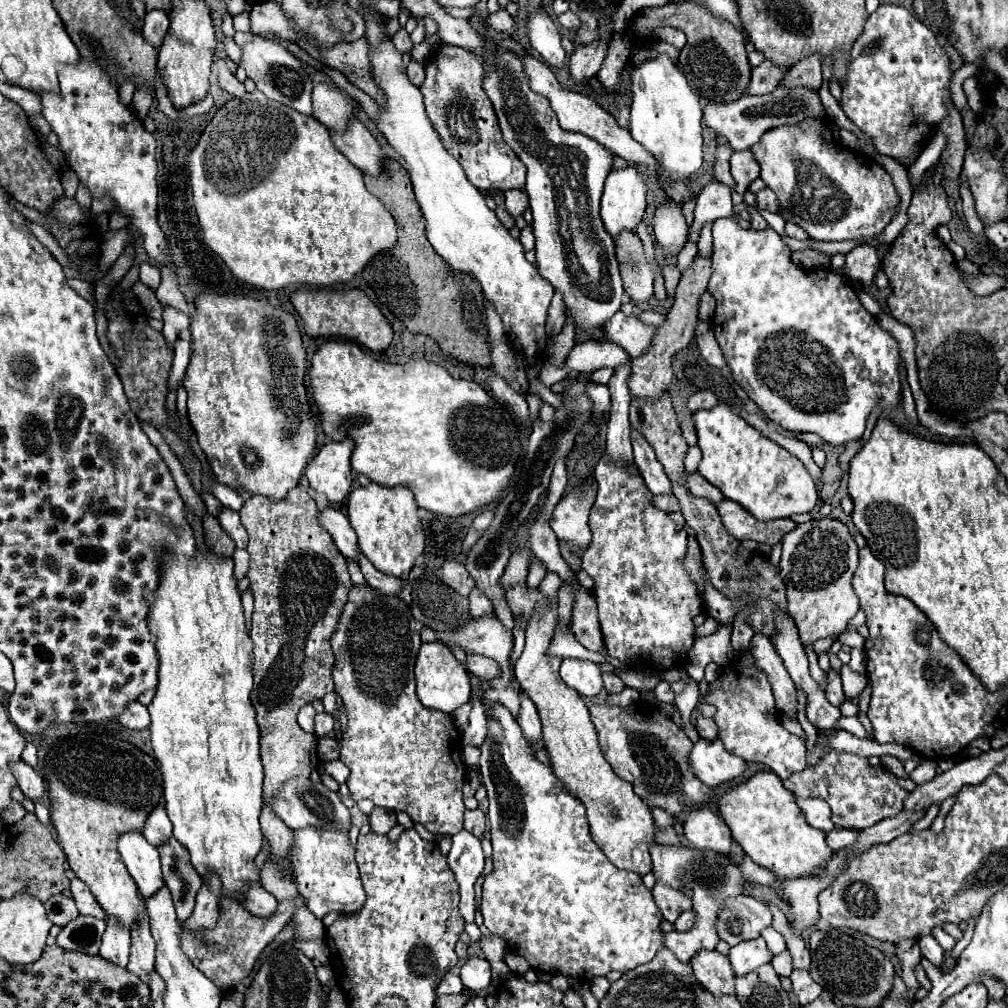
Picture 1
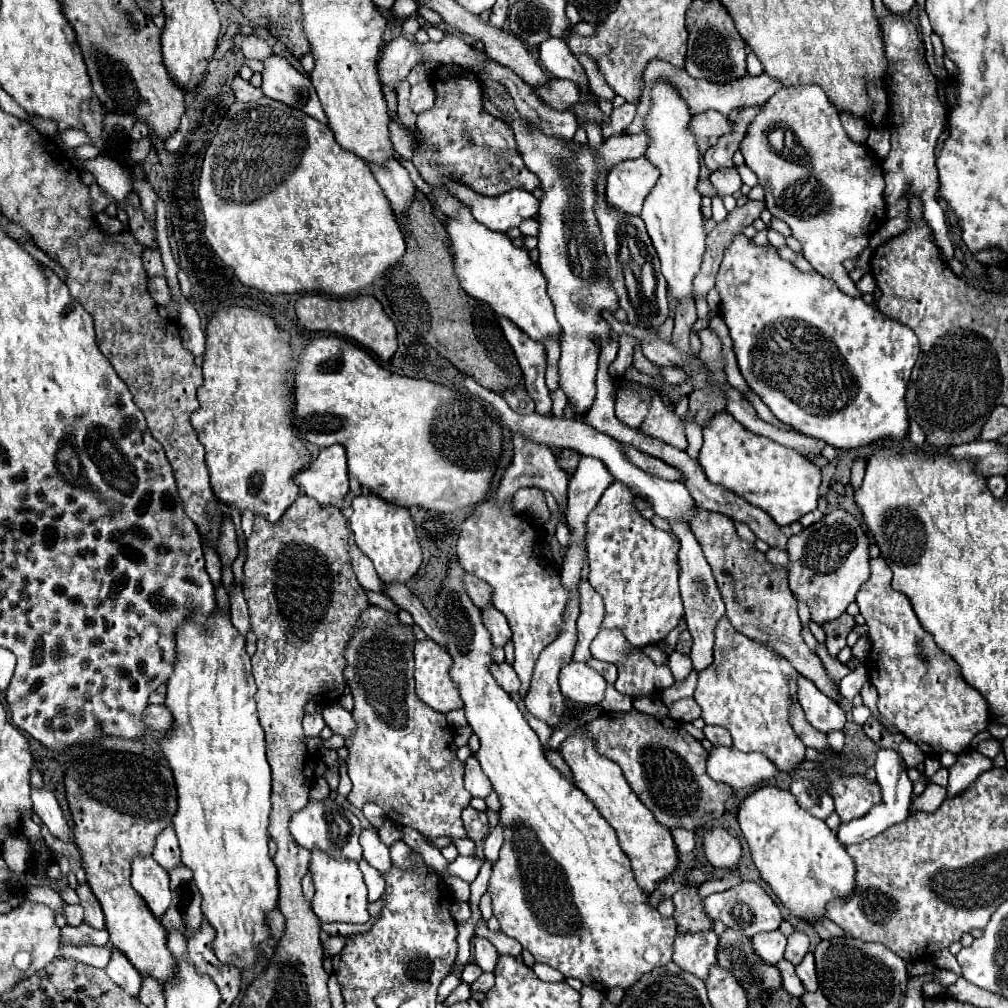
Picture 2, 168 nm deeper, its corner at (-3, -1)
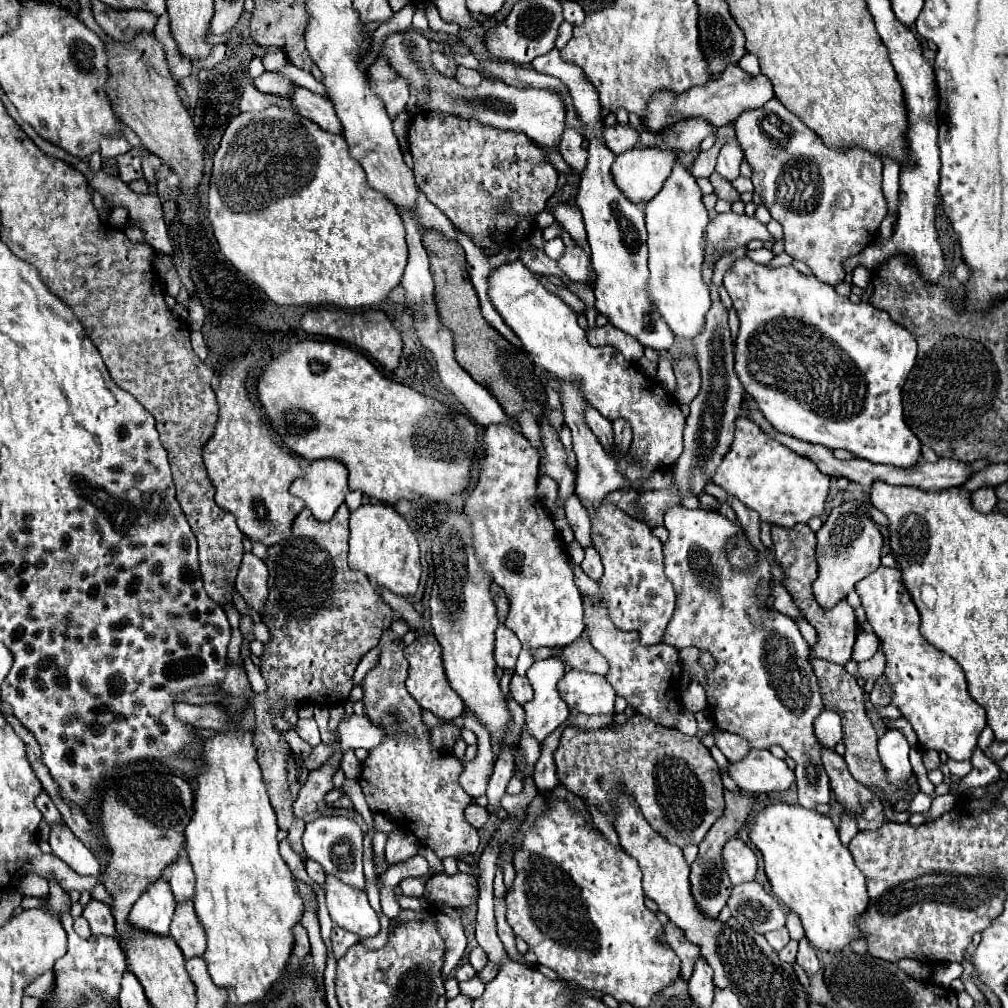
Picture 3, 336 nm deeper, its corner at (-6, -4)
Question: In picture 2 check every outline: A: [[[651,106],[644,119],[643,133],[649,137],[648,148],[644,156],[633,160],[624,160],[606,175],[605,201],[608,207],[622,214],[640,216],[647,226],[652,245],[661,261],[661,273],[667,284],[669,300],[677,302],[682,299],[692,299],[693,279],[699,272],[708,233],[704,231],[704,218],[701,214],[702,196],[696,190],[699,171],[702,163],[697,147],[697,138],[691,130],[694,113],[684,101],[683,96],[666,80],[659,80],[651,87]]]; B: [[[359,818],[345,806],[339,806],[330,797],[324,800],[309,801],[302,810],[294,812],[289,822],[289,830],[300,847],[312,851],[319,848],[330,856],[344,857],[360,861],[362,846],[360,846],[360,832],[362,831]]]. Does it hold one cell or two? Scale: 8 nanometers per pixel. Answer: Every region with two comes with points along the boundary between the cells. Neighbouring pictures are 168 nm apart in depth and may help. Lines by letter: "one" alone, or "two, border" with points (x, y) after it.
A: two, border (644, 154), (659, 175), (644, 198), (640, 215)
B: one

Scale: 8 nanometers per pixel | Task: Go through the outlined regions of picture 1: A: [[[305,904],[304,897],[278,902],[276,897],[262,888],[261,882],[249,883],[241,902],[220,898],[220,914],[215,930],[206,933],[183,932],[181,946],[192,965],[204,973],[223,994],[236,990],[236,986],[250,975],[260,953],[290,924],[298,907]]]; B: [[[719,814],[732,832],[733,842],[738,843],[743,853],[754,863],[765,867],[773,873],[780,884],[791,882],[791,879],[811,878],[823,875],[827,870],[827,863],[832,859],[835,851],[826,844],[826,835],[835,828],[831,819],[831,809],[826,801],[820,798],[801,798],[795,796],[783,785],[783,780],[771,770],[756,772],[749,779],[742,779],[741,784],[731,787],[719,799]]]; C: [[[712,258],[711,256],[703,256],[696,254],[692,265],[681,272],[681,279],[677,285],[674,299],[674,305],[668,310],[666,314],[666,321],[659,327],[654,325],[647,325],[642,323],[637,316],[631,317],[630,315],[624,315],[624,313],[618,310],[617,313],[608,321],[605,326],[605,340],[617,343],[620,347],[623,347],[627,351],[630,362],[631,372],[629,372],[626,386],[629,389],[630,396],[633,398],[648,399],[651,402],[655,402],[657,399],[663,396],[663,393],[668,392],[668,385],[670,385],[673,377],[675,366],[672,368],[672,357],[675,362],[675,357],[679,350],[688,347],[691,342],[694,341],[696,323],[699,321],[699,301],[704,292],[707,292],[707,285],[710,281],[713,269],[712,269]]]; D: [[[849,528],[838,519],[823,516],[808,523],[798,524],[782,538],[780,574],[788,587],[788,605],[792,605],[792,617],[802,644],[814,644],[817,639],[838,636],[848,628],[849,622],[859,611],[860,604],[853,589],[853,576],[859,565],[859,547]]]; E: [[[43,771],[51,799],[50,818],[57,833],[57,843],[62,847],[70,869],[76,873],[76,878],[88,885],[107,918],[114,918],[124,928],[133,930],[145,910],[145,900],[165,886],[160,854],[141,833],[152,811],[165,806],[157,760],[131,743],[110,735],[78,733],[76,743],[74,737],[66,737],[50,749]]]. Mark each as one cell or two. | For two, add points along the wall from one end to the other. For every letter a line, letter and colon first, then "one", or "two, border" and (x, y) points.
A: two, border (279, 902), (274, 912), (266, 917), (255, 916), (239, 903)
B: two, border (795, 796), (796, 803), (803, 812), (805, 819), (812, 826), (821, 828), (826, 833)
C: two, border (659, 327), (645, 353), (630, 359)
D: one
E: two, border (140, 832), (136, 830), (125, 832), (117, 840), (116, 847), (121, 861), (144, 900)

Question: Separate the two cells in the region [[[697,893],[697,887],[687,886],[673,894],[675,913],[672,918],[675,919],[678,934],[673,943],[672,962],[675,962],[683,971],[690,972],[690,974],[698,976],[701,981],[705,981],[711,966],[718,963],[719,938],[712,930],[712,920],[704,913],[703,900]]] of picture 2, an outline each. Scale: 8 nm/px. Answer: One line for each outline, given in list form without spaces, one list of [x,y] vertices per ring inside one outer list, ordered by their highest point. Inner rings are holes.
[[[687,886],[673,894],[677,933],[695,933],[712,929],[712,920],[704,913],[703,900],[697,895],[698,888]]]
[[[710,929],[695,933],[678,933],[673,943],[672,962],[683,971],[707,979],[711,966],[718,963],[717,948],[719,938]]]

